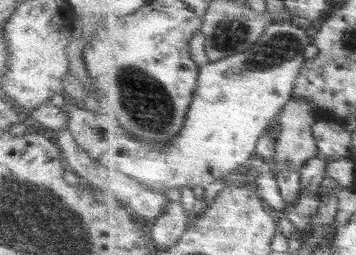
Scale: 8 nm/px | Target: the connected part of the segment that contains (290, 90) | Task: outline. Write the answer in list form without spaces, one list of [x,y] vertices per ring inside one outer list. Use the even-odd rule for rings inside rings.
[[[278,21],[271,25],[266,34],[245,53],[238,53],[221,61],[209,62],[201,66],[200,86],[188,113],[186,127],[182,134],[175,138],[175,143],[167,149],[153,149],[135,141],[135,137],[123,129],[117,115],[103,115],[93,104],[87,106],[68,101],[60,108],[66,113],[67,128],[75,141],[101,165],[109,165],[111,170],[117,166],[119,171],[151,189],[180,191],[183,187],[194,188],[197,185],[206,188],[213,185],[215,181],[225,180],[237,171],[245,169],[257,153],[259,140],[268,129],[277,127],[280,114],[294,97],[302,69],[308,62],[305,51],[311,44],[311,37],[303,27],[291,21]]]

